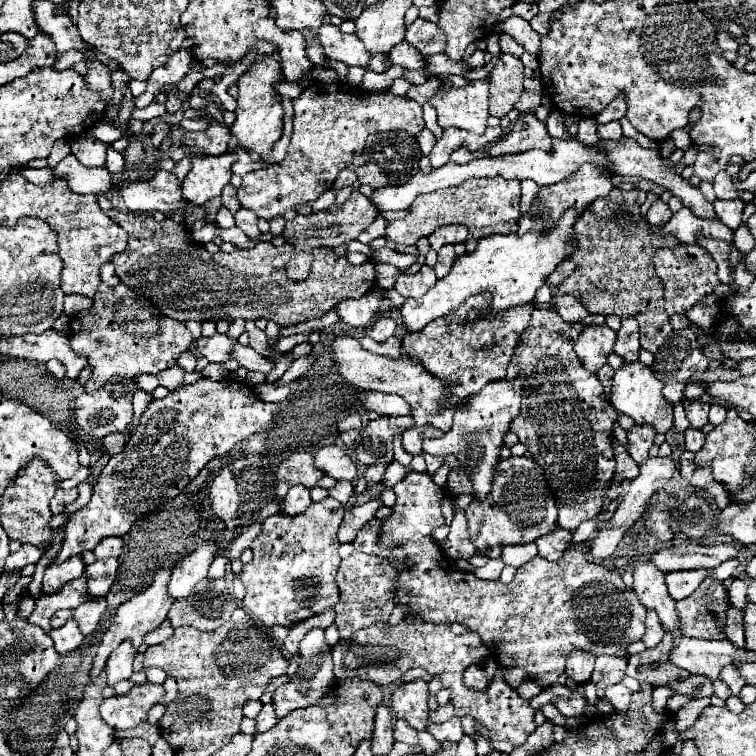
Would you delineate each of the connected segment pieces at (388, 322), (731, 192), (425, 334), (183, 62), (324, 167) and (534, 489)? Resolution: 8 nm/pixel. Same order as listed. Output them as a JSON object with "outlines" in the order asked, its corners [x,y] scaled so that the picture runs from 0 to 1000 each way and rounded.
{"outlines":[[[[500,421],[497,429],[492,431],[492,442],[489,444],[497,452],[508,452],[521,442],[521,434],[524,434],[524,426],[519,421]]],[[[950,228],[944,235],[944,254],[950,265],[968,265],[968,262],[979,262],[984,267],[995,267],[997,257],[995,254],[974,254],[974,246],[968,241],[968,235],[960,228]]],[[[632,389],[619,394],[606,410],[571,423],[558,439],[540,439],[532,447],[534,463],[540,471],[553,474],[566,492],[582,497],[595,508],[601,529],[624,524],[635,519],[635,513],[651,503],[664,503],[669,497],[669,487],[677,476],[677,463],[685,455],[688,439],[701,426],[701,413],[706,410],[704,402],[648,413],[643,421],[616,423],[622,407],[640,407],[648,402],[646,389]]],[[[241,63],[241,66],[235,66],[230,74],[225,74],[222,82],[217,82],[214,87],[209,87],[209,90],[201,95],[201,101],[198,101],[198,106],[196,106],[196,119],[193,119],[185,130],[177,132],[180,140],[183,140],[183,143],[196,140],[196,138],[204,132],[204,127],[206,127],[206,122],[209,122],[212,116],[217,116],[220,111],[235,111],[235,108],[246,101],[246,95],[249,95],[249,90],[251,90],[251,87],[249,87],[251,82],[254,82],[254,69],[246,66],[246,63]]],[[[458,108],[407,114],[386,138],[389,172],[378,209],[354,225],[325,230],[315,249],[317,270],[349,291],[376,286],[378,278],[392,278],[399,270],[413,272],[423,257],[439,249],[447,228],[479,201],[489,177],[532,172],[550,180],[563,169],[553,135],[516,122],[484,122]]],[[[672,603],[661,606],[656,614],[656,630],[651,635],[651,651],[643,656],[643,661],[632,661],[627,651],[624,632],[616,627],[616,619],[595,619],[590,643],[593,656],[608,656],[622,653],[624,664],[619,667],[616,688],[619,688],[619,704],[622,714],[627,717],[630,728],[638,730],[646,738],[659,738],[664,725],[672,720],[696,720],[706,717],[709,712],[725,706],[735,696],[735,667],[730,659],[730,651],[722,640],[717,619],[696,603]]]]}

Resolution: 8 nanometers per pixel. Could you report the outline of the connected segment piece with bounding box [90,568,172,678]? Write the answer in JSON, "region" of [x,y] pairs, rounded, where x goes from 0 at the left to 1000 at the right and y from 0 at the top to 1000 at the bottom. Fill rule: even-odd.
{"region":[[[225,751],[212,754],[212,757],[206,759],[204,770],[201,770],[190,783],[180,786],[177,791],[172,791],[167,799],[161,799],[161,802],[153,807],[153,815],[151,815],[146,831],[138,836],[135,849],[132,849],[132,854],[130,854],[130,865],[127,865],[127,870],[124,870],[124,878],[122,878],[122,886],[119,886],[119,897],[127,897],[127,894],[135,889],[135,884],[138,884],[146,862],[148,862],[151,857],[156,857],[156,852],[172,849],[175,857],[183,857],[183,854],[190,849],[190,839],[196,839],[198,833],[209,831],[209,828],[220,820],[220,812],[222,812],[222,807],[225,807],[225,802],[228,802],[228,794],[222,791],[222,783],[220,783],[220,770],[222,770],[222,765],[225,765],[225,757],[228,757]]]}

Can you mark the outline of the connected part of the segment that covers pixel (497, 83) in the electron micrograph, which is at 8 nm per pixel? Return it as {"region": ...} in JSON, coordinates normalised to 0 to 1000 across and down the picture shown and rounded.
{"region":[[[661,71],[648,103],[648,153],[667,156],[693,122],[693,85],[677,71]]]}

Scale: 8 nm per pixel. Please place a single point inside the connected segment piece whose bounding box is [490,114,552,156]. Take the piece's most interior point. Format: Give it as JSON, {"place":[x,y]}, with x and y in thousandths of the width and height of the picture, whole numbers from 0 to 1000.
{"place":[697,175]}

